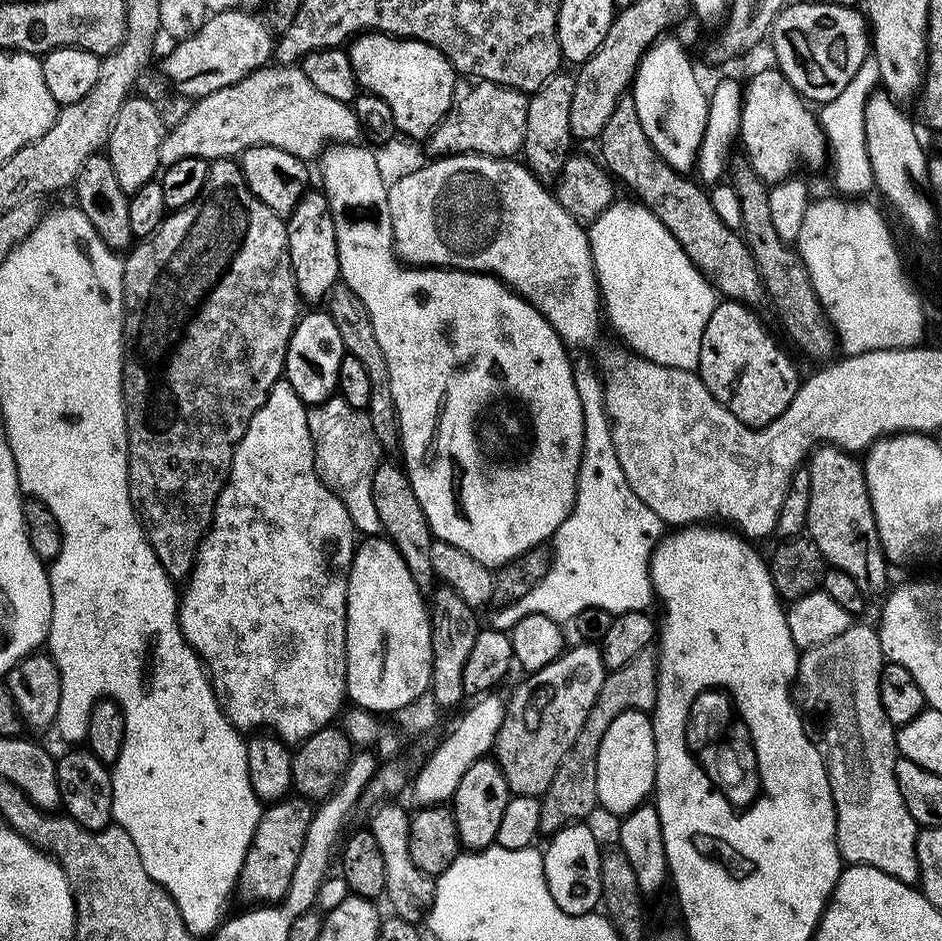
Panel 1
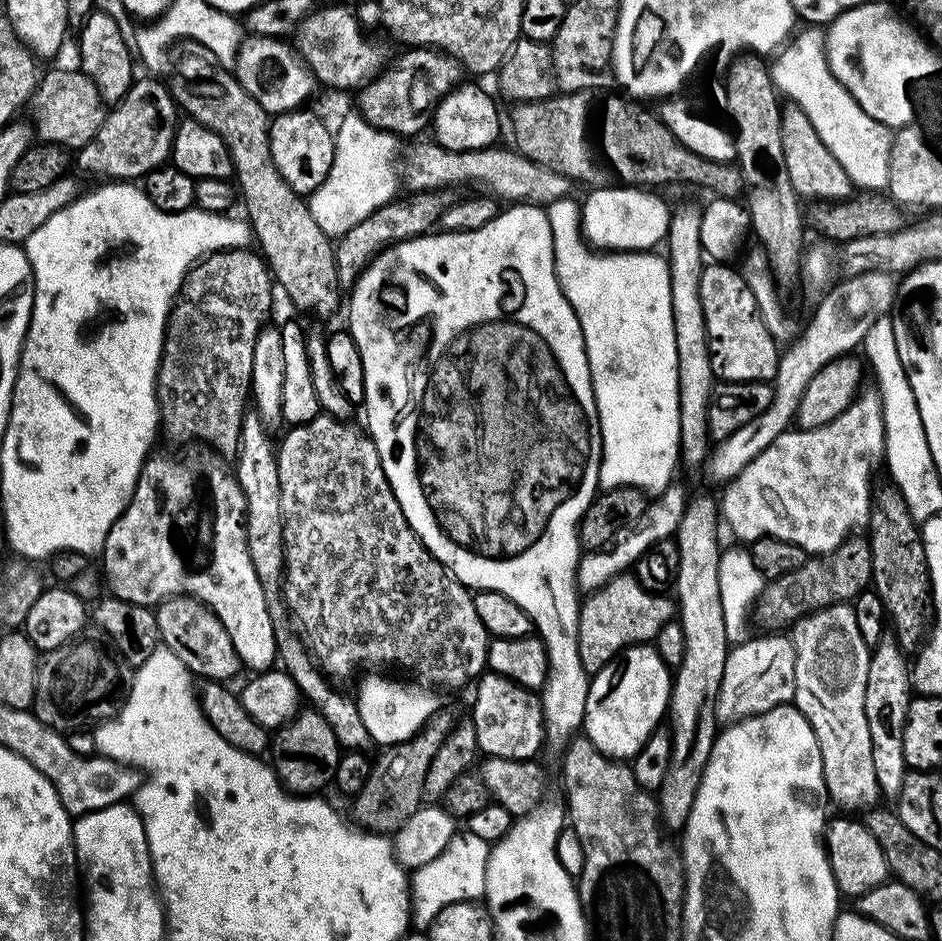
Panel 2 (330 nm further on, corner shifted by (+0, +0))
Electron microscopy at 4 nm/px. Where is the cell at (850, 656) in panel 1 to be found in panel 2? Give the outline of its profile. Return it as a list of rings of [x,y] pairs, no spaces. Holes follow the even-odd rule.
[[[851,603],[824,608],[824,652],[812,652],[812,620],[814,612],[801,616],[790,628],[796,655],[794,707],[810,722],[818,738],[829,801],[835,807],[867,810],[882,796],[878,774],[874,774],[874,750],[864,705],[870,646],[858,634]]]

